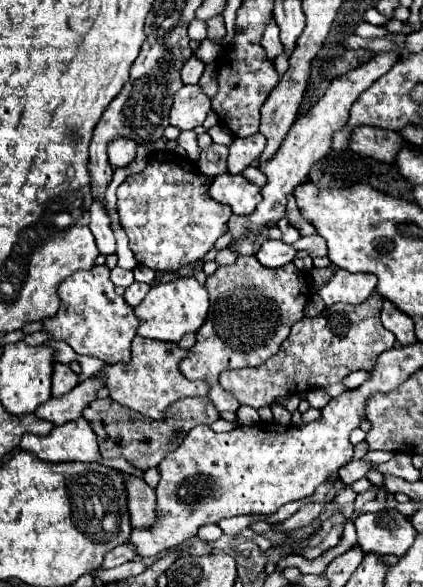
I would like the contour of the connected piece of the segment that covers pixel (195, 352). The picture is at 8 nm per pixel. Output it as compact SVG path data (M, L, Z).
M239 256L235 264L221 266L213 276L207 276L205 288L209 292L211 308L205 324L195 334L195 344L181 360L179 370L187 380L209 382L208 397L219 412L236 412L240 404L221 387L219 374L227 368L259 366L279 352L291 326L303 318L303 308L311 294L309 278L293 264L273 270L259 264L255 256Z

